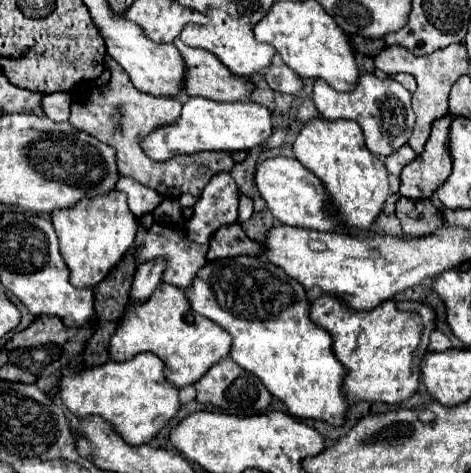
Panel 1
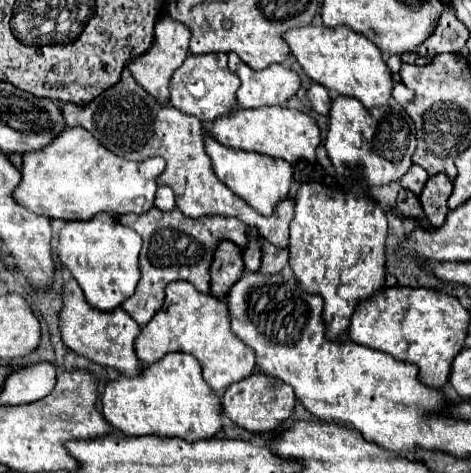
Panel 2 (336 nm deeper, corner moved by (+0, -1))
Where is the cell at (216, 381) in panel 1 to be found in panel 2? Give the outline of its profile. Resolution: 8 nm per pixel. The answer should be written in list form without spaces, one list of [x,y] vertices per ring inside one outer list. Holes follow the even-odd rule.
[[[253,373],[249,377],[241,379],[239,383],[233,383],[225,391],[221,403],[223,403],[225,415],[239,427],[243,427],[251,433],[271,433],[293,413],[297,399],[295,399],[291,385],[277,381],[265,373]]]

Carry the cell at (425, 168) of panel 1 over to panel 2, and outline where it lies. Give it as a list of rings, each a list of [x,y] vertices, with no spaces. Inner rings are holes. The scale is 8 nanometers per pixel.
[[[441,173],[441,175],[429,177],[423,193],[419,195],[423,211],[433,227],[441,227],[445,223],[449,213],[447,199],[451,197],[451,191],[453,191],[451,179],[445,173]]]

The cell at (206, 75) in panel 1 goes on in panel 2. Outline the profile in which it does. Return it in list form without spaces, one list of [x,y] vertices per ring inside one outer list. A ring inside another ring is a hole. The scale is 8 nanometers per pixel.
[[[229,53],[229,69],[241,79],[237,103],[245,109],[283,105],[287,99],[297,95],[301,87],[301,79],[293,69],[283,65],[269,65],[267,69],[253,71],[235,53]]]

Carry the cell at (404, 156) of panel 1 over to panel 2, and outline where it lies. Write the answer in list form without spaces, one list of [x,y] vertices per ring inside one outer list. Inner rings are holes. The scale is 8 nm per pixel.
[[[411,165],[411,169],[401,177],[399,183],[401,183],[401,187],[405,187],[405,189],[409,189],[411,193],[419,195],[421,189],[425,187],[427,179],[429,179],[429,175],[427,175],[427,171],[425,171],[423,167],[419,167],[419,165]]]

